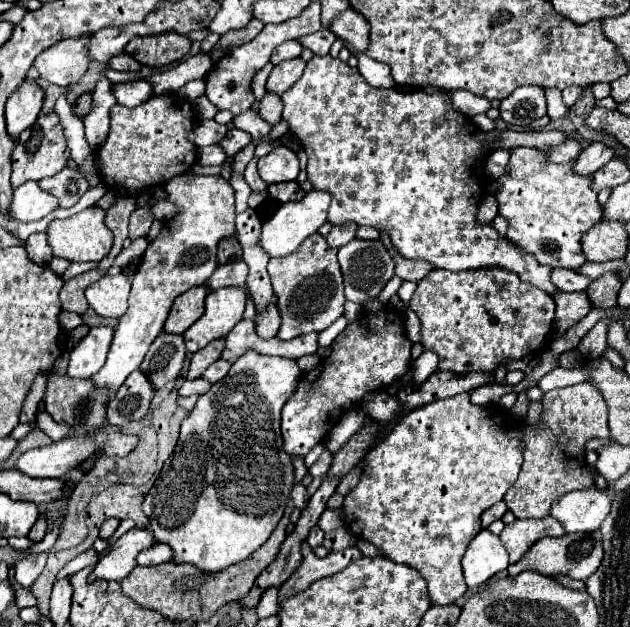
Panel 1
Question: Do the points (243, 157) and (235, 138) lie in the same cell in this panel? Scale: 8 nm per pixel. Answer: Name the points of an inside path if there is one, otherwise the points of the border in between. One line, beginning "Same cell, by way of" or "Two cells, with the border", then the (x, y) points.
Two cells, with the border (231, 160), (236, 155), (236, 152), (239, 152), (240, 150), (242, 150), (242, 148), (245, 148), (246, 146), (248, 146), (248, 144), (253, 143)

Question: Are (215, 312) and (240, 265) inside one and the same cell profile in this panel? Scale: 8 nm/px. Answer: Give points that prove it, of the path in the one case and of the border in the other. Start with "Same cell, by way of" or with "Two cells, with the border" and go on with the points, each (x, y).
Two cells, with the border (210, 290), (217, 290), (223, 287), (232, 286), (246, 288)

